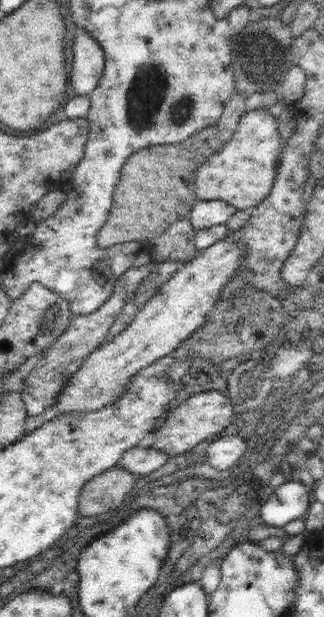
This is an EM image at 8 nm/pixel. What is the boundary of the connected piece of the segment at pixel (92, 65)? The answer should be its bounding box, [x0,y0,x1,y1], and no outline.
[72,32,104,95]

